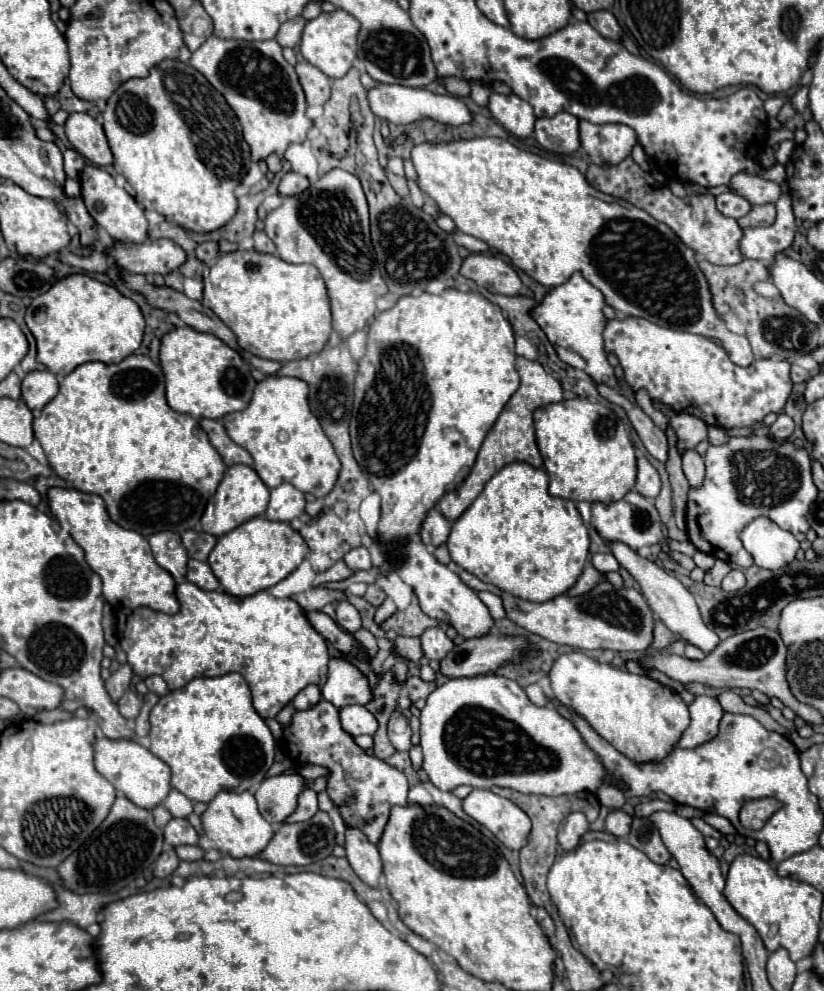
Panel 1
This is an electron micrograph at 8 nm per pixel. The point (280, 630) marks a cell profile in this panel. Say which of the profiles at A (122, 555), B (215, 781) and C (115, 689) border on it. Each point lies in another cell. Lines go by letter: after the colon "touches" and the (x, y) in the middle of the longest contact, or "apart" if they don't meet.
A: touches (153, 608)
B: touches (225, 674)
C: touches (130, 667)

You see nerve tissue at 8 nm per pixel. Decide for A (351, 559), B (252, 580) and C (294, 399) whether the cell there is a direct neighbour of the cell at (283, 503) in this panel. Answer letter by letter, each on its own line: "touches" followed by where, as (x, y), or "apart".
A: apart
B: touches (276, 520)
C: touches (289, 484)

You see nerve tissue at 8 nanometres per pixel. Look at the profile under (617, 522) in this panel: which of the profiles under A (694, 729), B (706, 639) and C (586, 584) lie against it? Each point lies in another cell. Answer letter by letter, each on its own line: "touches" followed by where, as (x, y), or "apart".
A: apart
B: touches (626, 545)
C: apart

